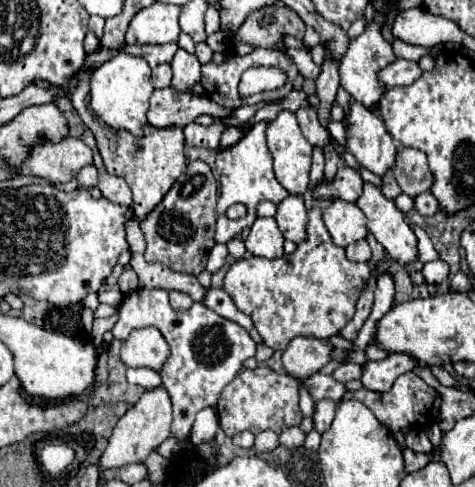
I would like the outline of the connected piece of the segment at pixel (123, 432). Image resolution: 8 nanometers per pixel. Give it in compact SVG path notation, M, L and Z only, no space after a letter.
M158 386L158 388L146 390L138 398L138 402L114 426L112 438L108 440L108 448L100 458L100 468L108 470L108 468L120 468L126 464L134 464L134 462L144 462L148 454L168 438L170 424L172 424L172 400L166 388Z

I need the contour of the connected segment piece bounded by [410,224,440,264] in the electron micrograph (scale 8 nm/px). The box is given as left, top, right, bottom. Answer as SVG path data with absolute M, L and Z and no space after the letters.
M410 224L410 228L412 228L412 232L414 232L416 238L418 238L418 260L424 262L424 264L426 264L426 262L432 262L432 260L438 260L440 256L438 256L438 252L434 250L428 234L426 234L420 226L416 226L416 224Z

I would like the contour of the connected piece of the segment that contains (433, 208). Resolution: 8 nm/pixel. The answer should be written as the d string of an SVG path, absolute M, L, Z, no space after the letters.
M422 192L420 196L416 196L414 198L414 202L416 202L416 210L422 214L422 216L434 216L436 212L438 212L438 204L436 204L436 198L432 196L432 192Z

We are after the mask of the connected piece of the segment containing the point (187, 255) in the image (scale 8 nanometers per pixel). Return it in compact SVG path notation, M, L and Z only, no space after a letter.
M188 162L186 172L174 182L162 202L140 220L140 230L146 238L146 260L148 262L168 262L168 268L198 276L206 268L208 252L214 246L214 226L216 226L216 198L218 184L206 162Z

